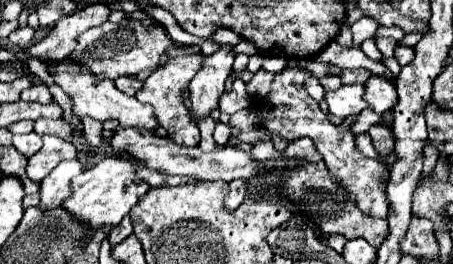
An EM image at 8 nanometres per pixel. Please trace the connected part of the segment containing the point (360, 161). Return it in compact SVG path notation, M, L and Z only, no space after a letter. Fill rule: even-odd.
M285 69L283 73L275 75L269 95L263 100L271 109L257 109L261 115L261 125L273 133L279 133L287 139L299 139L299 137L311 137L317 151L321 153L323 161L327 163L327 169L331 177L345 189L347 197L355 201L355 205L369 217L387 217L389 213L389 201L387 193L383 189L383 183L387 183L389 175L383 169L383 165L377 159L365 157L355 147L355 135L351 131L339 131L333 123L329 123L327 115L319 109L319 103L313 101L305 91L305 81L313 75L305 69Z

